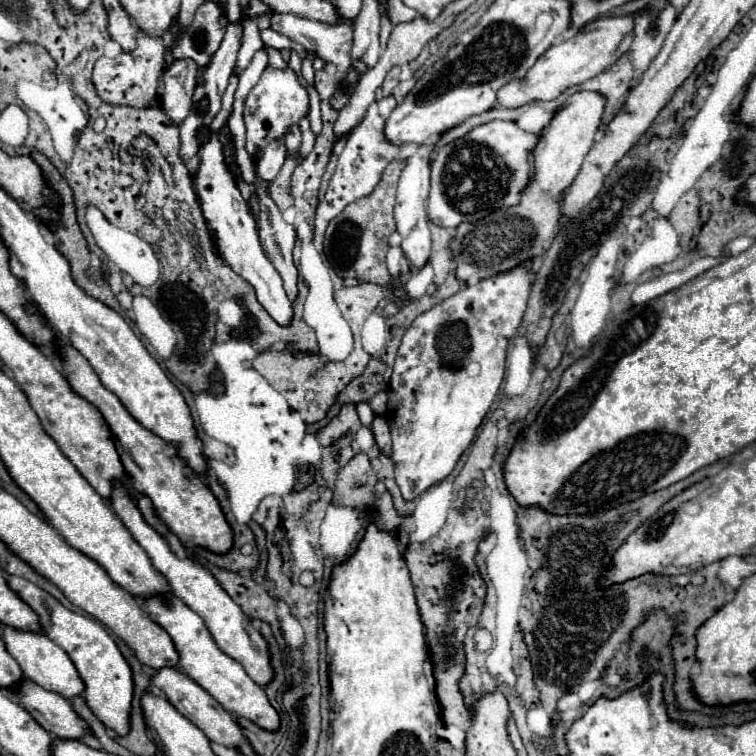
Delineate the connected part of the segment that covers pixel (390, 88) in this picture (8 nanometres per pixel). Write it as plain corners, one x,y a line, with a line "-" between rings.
394,67
394,71
390,71
390,75
386,75
386,79
382,83
382,91
384,91
386,97
396,93
396,89
398,89
398,75
400,75
398,67

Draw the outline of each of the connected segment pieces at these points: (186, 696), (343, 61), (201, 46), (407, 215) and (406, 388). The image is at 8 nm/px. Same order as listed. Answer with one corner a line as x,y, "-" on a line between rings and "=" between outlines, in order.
162,667
154,673
152,681
150,681
154,687
162,689
164,695
168,697
168,701
186,717
190,719
200,731
204,731
204,735
210,739
210,741
216,741
216,743
222,743
226,747
236,747
238,749
238,743
242,743
242,731
240,727
236,725
236,719
206,691
202,689
196,681
192,681
186,673
182,673
178,667
=
272,15
272,29
300,43
308,51
316,51
320,59
336,65
336,79
342,81
350,67
366,71
362,63
350,59
352,25
350,27
322,27
310,19
294,19
294,15
=
202,3
194,15
192,25
184,33
172,25
170,33
180,35
180,41
174,47
174,59
192,59
198,67
206,67
224,39
226,25
228,19
216,3
=
434,143
422,145
406,163
400,181
398,181
398,193
396,193
396,209
394,209
394,219
396,219
396,229
402,235
402,251
406,259
410,261
412,267
420,269
428,263
430,259
430,229
428,229
428,215
424,209
424,199
428,191
428,181
430,181
430,153
434,151
=
522,263
522,267
508,271
506,275
482,279
480,283
440,301
430,311
418,315
412,327
404,333
390,379
386,421
392,433
394,477
406,501
416,499
428,487
444,481
474,441
476,429
490,411
504,379
508,341
516,335
522,323
530,287
530,263

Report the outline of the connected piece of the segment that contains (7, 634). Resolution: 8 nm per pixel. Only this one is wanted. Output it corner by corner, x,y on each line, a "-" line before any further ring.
2,625
2,641
4,641
8,653
20,665
22,673
30,675
30,679
34,679
34,683
38,683
40,687
46,687
48,691
58,691
66,699
70,699
70,695
82,695
84,683
82,683
74,663
70,663
70,657
66,655
66,651
62,651
44,633
22,631
22,629
16,629
10,625

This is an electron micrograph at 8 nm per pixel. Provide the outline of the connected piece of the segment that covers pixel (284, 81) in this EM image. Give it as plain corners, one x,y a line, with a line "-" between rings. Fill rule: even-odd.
268,65
260,77
260,81
252,87
244,101
244,125
246,125
246,151
250,157
262,157
268,143
282,139
288,151
288,157
298,153
302,133
298,121
306,117
310,111
310,97
306,87
298,81
298,75
286,67
276,69
-
296,105
296,107
294,107

